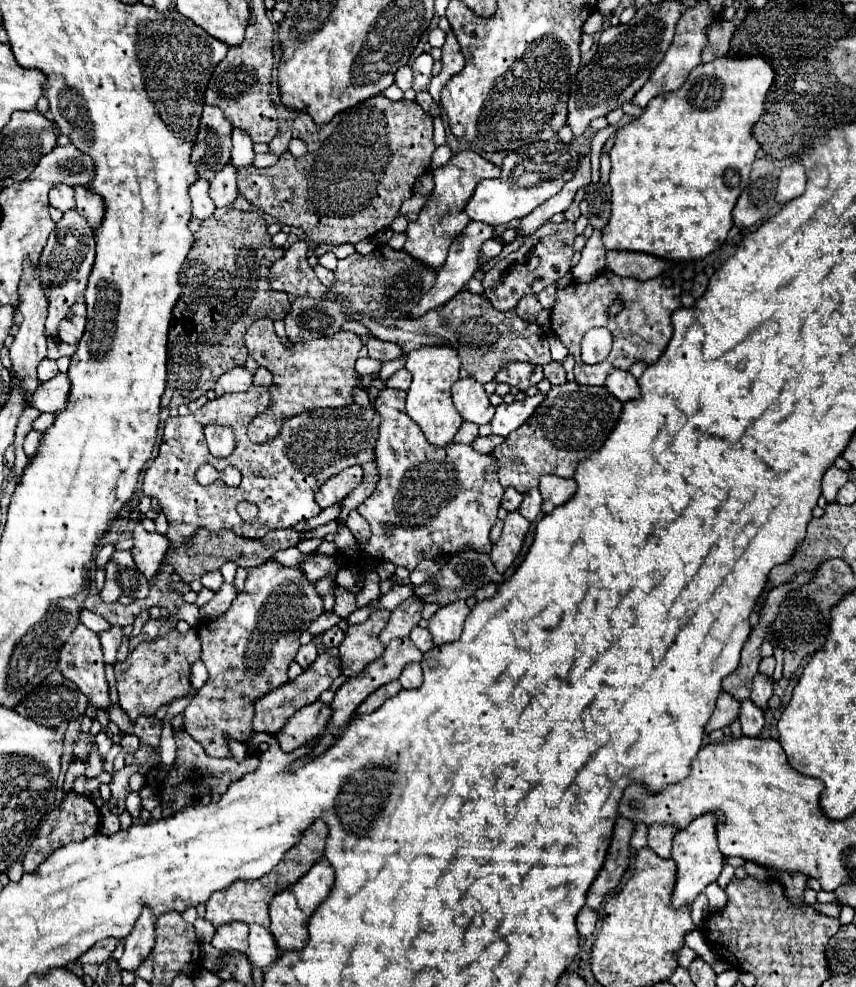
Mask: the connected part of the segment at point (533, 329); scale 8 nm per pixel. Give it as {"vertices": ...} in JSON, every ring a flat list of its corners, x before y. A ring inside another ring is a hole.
{"vertices":[[460,290,460,294,450,298,446,304,430,310,428,314,416,320,406,320,406,318,374,320,374,318,364,318,360,314,354,314,352,318,368,326,376,338,398,344,406,354,424,344,440,344,454,348,460,356,462,368,480,384,492,382,496,370,506,362,522,360,544,366,552,360,546,334,536,322,528,322,520,318,514,310,508,312,496,310,484,296,476,296,468,290]]}

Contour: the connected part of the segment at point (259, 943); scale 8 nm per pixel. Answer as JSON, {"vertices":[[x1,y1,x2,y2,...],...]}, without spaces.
{"vertices":[[250,924,250,938,248,938,248,960,252,966,266,968,278,958,278,944,272,932,260,924]]}

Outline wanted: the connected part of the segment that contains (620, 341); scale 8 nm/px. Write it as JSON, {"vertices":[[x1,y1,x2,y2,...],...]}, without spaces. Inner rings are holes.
{"vertices":[[680,268,666,270,664,274,652,280,646,280,646,282,636,282,634,278,622,278,622,276,612,274,610,270,604,270,590,282,572,280,566,286,558,286,556,304,552,308,550,322,552,322,552,330,556,332,556,336,564,342,568,352,574,354,576,358,576,366,574,366,576,382,600,386,606,382,606,376,612,368,628,370,636,360,642,360,646,364,656,362,656,358,664,352,664,348,670,342,670,336,672,336,670,316,674,310,682,308,680,296,682,296],[614,298,620,298,624,302,624,310,616,318,608,318,606,310,614,302],[594,326,608,328,614,336,614,346,606,360,590,366,582,362,580,342,582,342,584,332]]}

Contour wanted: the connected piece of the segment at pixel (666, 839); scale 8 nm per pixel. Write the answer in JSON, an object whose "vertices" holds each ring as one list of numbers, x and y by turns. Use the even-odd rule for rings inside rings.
{"vertices":[[652,824,648,828,648,846,662,858,670,858,672,850,672,836,676,834,674,826,662,826,662,824]]}

